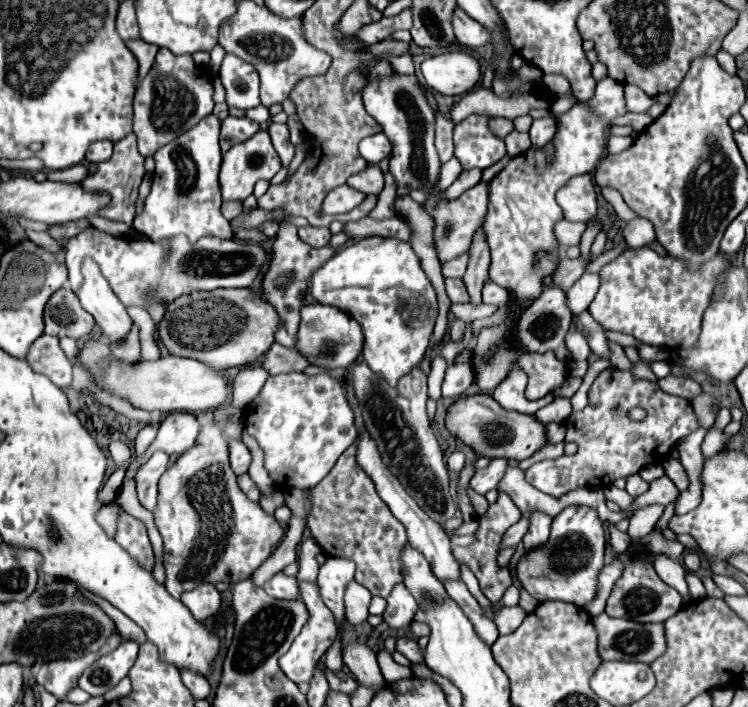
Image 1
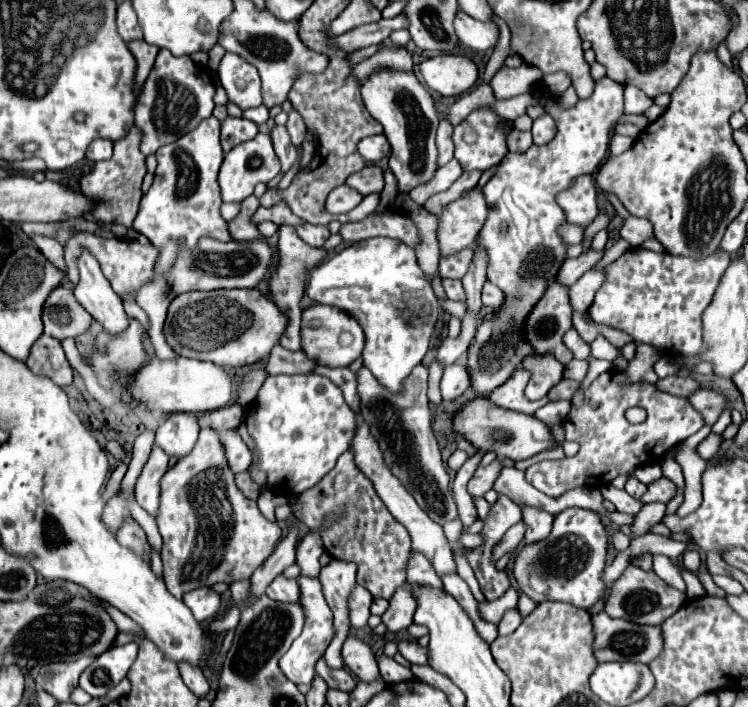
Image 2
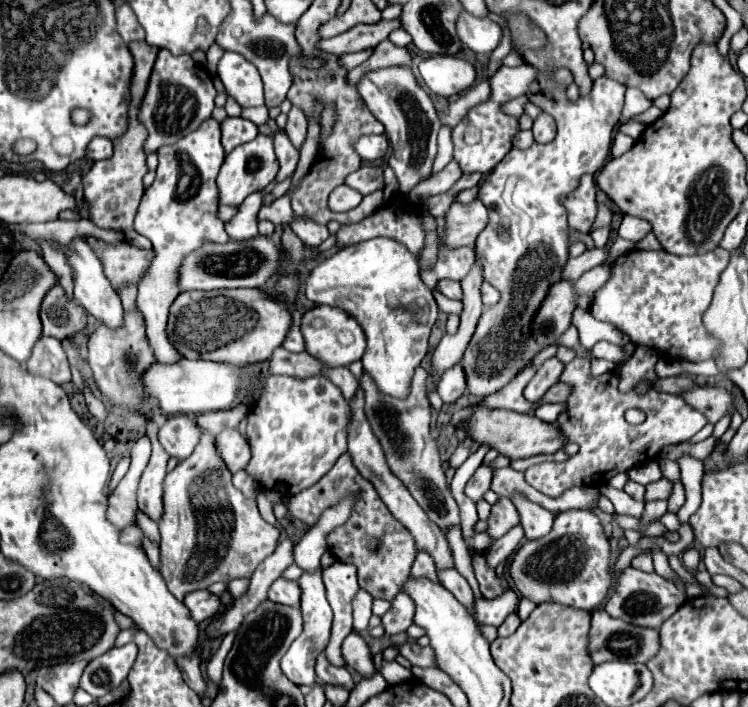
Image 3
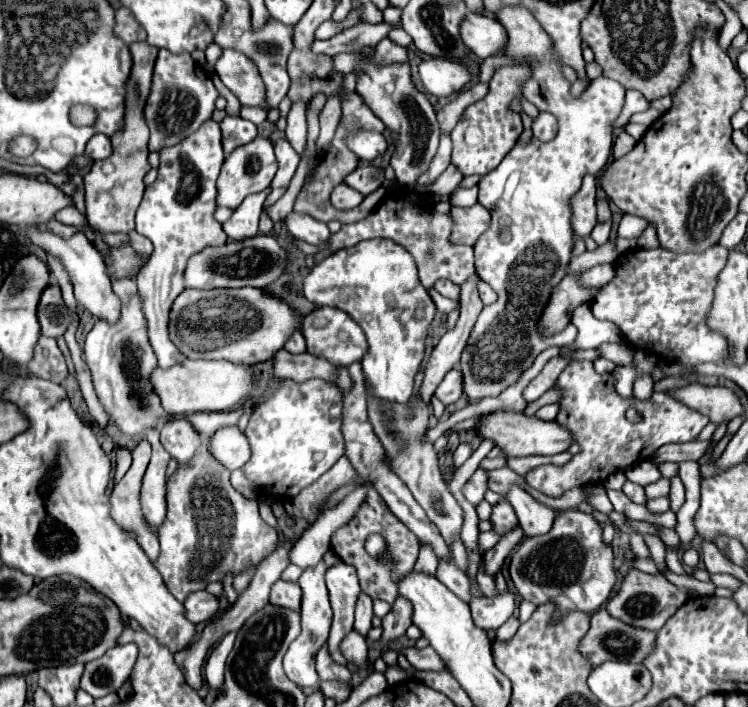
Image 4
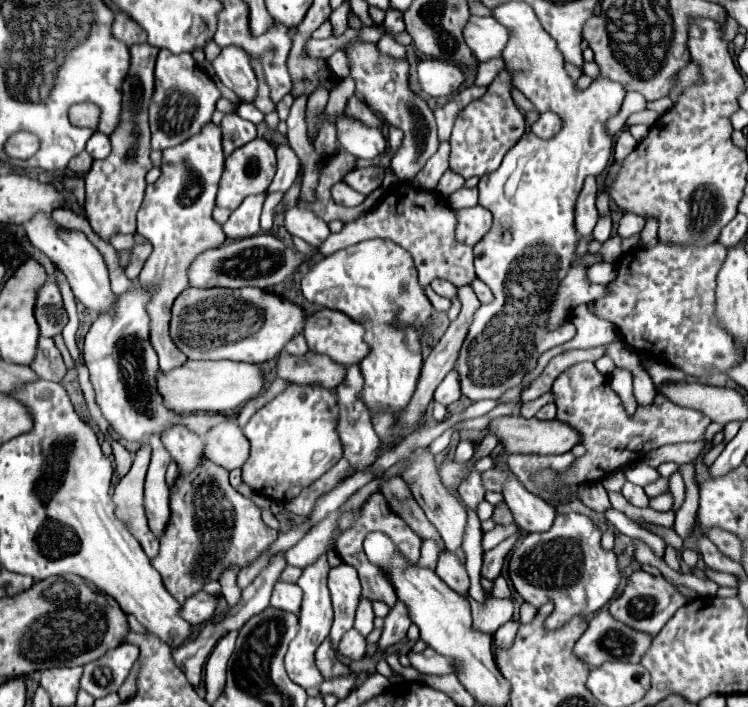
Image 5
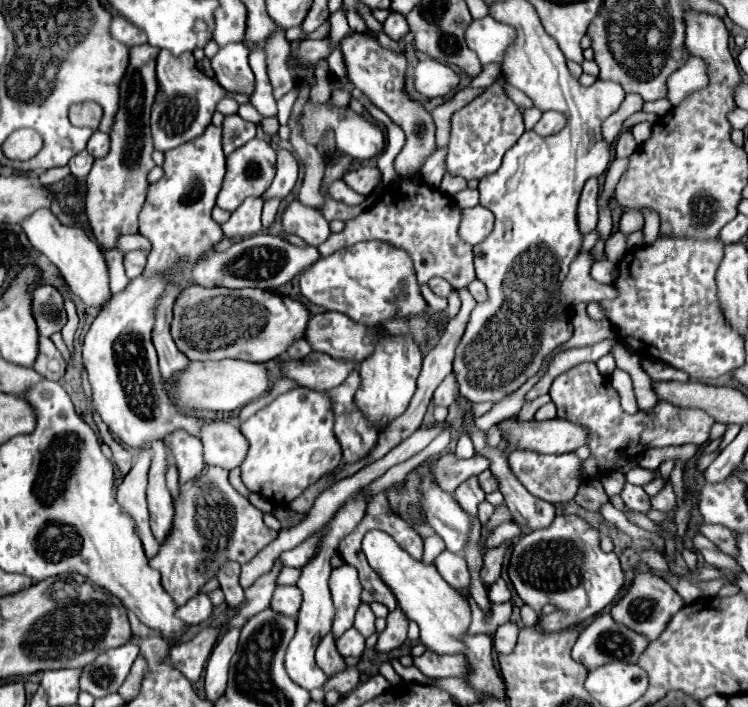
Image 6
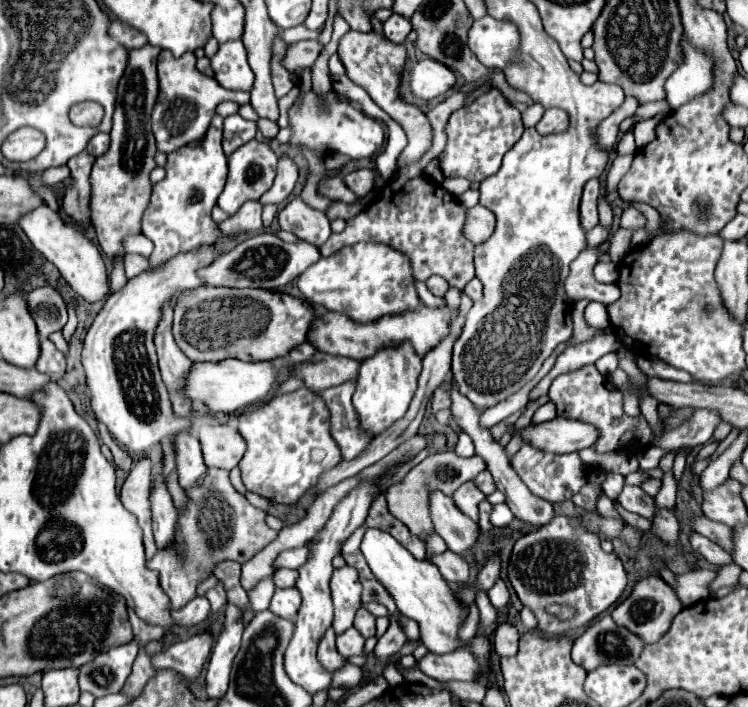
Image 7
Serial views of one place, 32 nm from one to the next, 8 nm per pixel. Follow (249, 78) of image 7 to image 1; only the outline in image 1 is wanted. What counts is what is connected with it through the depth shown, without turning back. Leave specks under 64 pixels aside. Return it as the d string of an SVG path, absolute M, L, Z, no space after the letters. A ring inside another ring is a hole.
M226 54L218 72L226 88L226 104L242 110L260 104L260 80L252 64L240 60L234 54Z

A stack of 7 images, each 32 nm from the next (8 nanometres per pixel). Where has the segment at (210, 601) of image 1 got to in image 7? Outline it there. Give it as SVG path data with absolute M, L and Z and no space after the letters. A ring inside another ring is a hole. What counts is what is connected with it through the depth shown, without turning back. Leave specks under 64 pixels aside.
M196 596L194 600L190 600L184 608L172 612L172 618L176 622L176 626L182 626L182 628L190 628L190 626L196 626L200 622L204 622L208 618L208 612L210 612L210 604L204 596Z

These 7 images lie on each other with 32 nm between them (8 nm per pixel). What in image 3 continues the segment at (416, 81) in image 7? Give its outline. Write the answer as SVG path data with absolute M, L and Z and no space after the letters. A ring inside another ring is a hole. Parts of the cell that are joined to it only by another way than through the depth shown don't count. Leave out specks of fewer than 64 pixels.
M432 56L420 62L420 76L426 88L436 96L454 96L474 82L474 68L452 56Z

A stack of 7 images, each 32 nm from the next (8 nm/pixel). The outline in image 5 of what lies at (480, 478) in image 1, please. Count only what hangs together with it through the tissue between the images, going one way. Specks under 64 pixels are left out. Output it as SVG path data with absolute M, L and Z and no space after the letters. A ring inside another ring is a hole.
M478 472L470 474L470 476L458 486L458 492L456 492L458 500L460 500L466 508L472 508L472 510L476 510L476 506L484 500L484 494L486 494L486 490L484 490L484 486L482 486L482 482L480 482L480 474L478 474Z

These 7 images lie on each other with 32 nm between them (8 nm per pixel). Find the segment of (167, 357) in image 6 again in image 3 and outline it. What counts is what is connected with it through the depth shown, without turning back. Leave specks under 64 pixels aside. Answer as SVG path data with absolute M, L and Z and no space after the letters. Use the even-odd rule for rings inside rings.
M214 118L204 120L204 124L178 140L174 146L164 146L158 150L158 170L154 184L144 192L140 202L134 230L146 236L154 246L154 260L148 266L148 272L138 282L138 306L146 320L148 342L154 350L154 356L160 364L174 364L182 360L180 352L172 348L172 342L166 334L168 310L174 298L180 294L178 272L184 256L200 248L200 244L212 240L216 244L228 242L224 224L216 218L218 210L218 188L216 176L224 162L224 150L220 144L220 124Z

